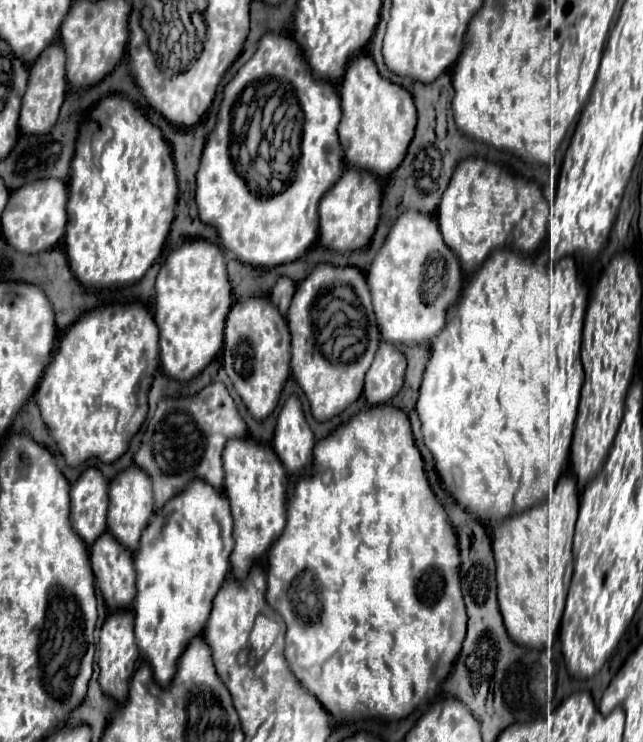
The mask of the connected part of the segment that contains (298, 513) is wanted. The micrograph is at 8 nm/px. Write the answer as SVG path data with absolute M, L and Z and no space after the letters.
M376 406L368 412L360 412L350 418L344 426L334 430L330 436L314 446L314 472L310 476L298 478L298 484L288 500L288 520L280 538L268 550L268 604L284 616L286 622L286 650L284 656L300 680L300 684L338 720L352 722L356 718L384 718L384 720L404 720L422 702L430 702L436 696L438 686L452 672L452 662L456 662L464 634L466 634L466 610L460 592L460 552L456 534L448 522L444 506L436 500L430 490L428 478L422 468L422 456L414 444L408 416L390 406Z

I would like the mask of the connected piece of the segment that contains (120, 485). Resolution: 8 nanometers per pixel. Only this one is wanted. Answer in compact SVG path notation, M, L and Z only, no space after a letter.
M130 466L128 470L120 472L110 482L110 504L108 504L108 532L128 550L136 552L136 546L140 542L140 534L144 526L148 526L152 514L154 514L154 494L152 494L152 482L144 470Z

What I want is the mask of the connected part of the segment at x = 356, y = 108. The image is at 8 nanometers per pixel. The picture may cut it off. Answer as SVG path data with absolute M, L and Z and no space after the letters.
M358 54L340 84L340 100L342 120L338 134L348 164L378 178L388 178L404 160L408 142L412 142L412 130L416 128L416 108L410 92L382 78L370 56Z

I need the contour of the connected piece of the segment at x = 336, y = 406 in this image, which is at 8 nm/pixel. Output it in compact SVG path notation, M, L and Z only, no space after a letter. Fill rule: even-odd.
M318 264L312 270L312 274L306 280L302 280L296 288L296 294L288 310L288 328L292 334L292 374L310 402L312 416L318 422L326 422L342 414L362 394L366 370L370 368L374 354L380 346L380 332L376 326L376 318L372 314L366 276L360 270L350 268L350 266L336 268L330 264ZM334 288L342 288L342 292L334 296L332 292Z

